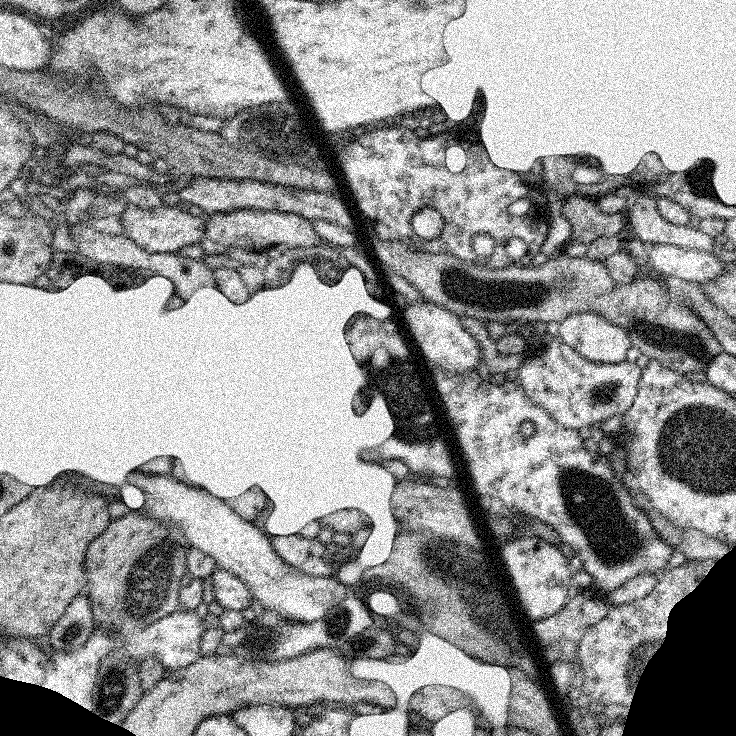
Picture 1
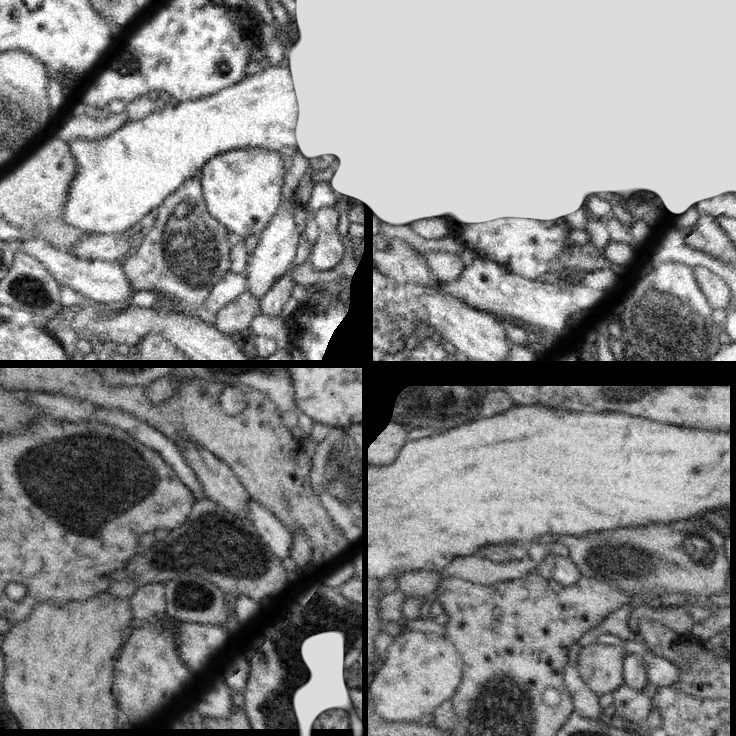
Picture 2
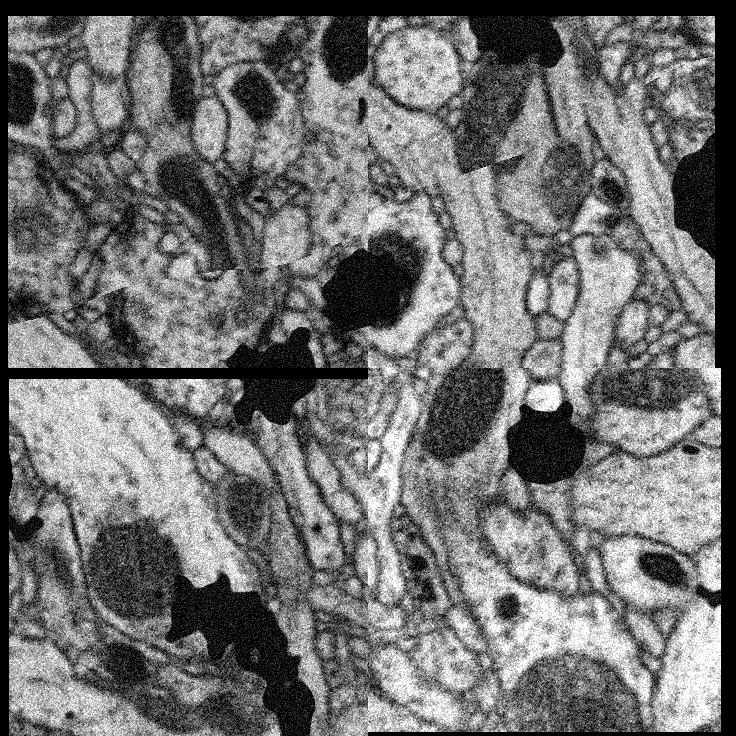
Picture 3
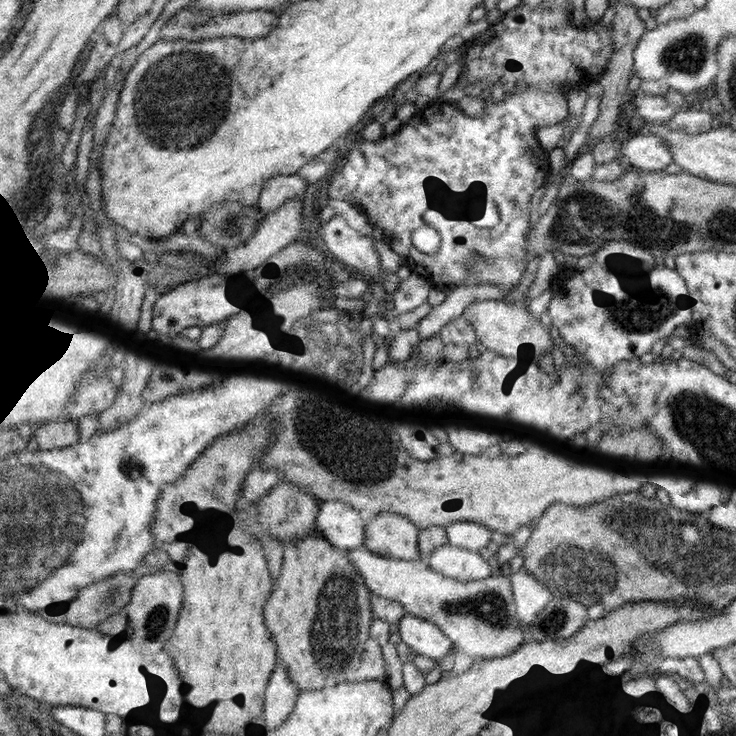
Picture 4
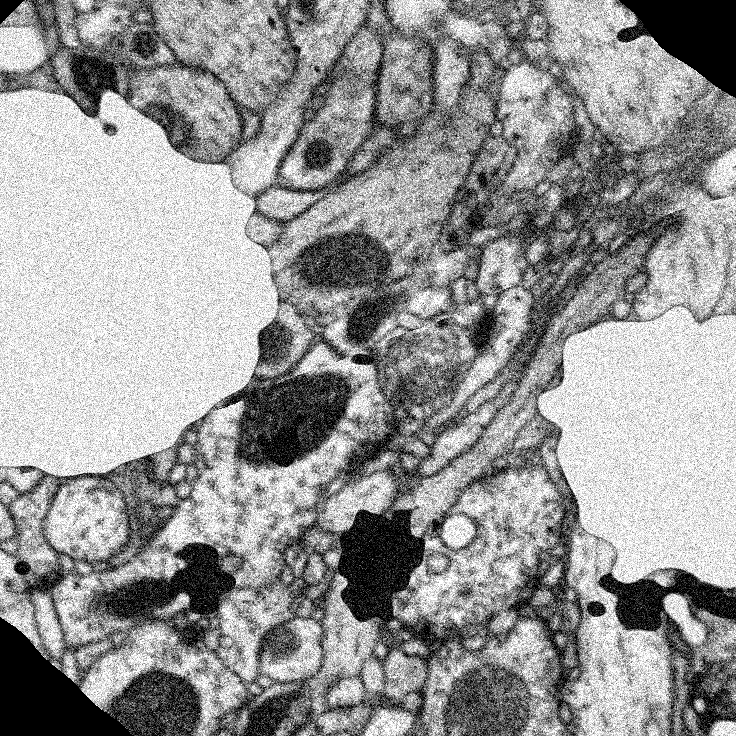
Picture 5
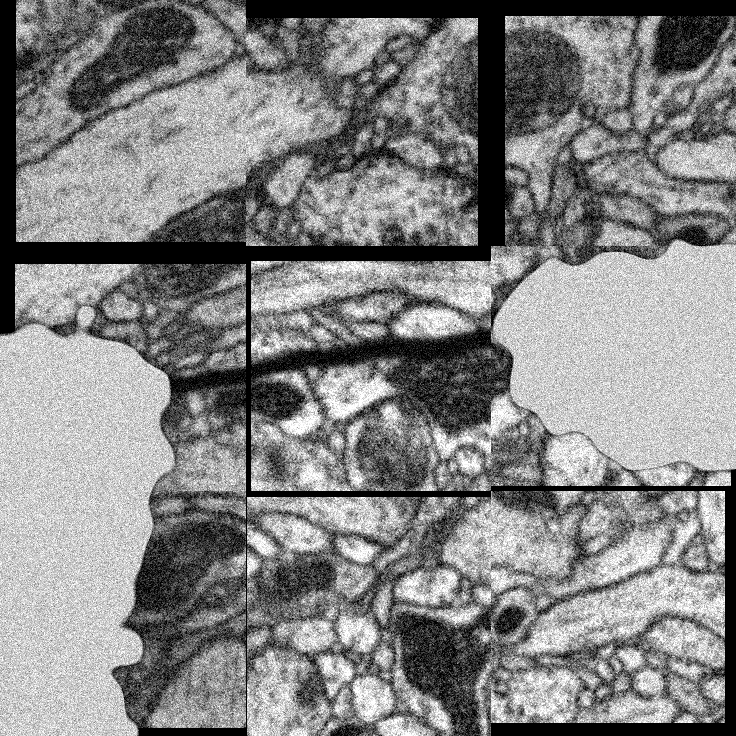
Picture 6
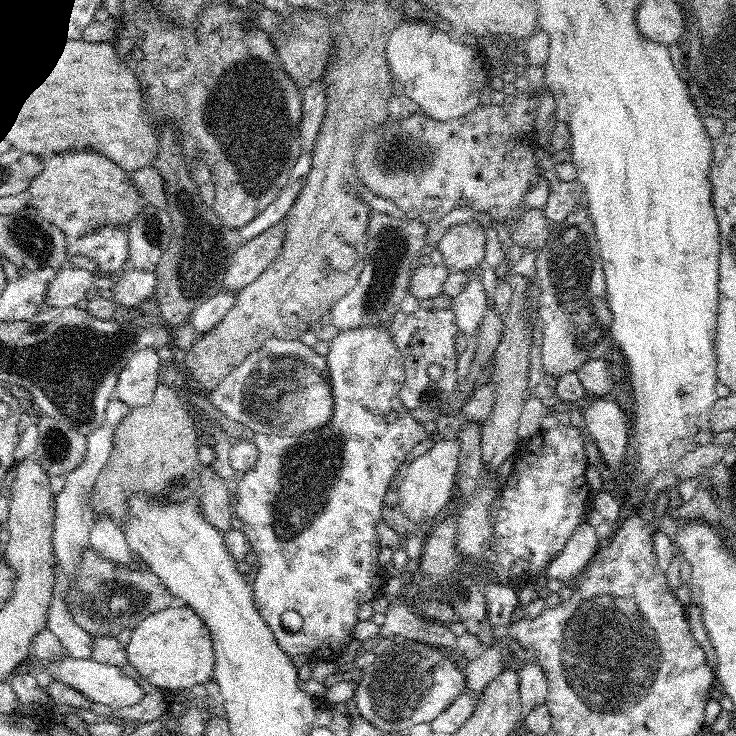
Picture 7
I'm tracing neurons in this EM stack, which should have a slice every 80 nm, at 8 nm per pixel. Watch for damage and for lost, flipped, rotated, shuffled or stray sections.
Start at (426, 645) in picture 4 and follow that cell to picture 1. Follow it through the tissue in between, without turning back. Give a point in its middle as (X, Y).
(232, 593)

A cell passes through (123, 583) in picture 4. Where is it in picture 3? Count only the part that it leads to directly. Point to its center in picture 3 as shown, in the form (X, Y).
(642, 624)

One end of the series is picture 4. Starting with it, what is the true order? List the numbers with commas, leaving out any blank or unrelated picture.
4, 3, 1, 5, 6, 7, 2

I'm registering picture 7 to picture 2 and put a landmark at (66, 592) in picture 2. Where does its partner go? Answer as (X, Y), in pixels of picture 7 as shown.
(142, 102)

